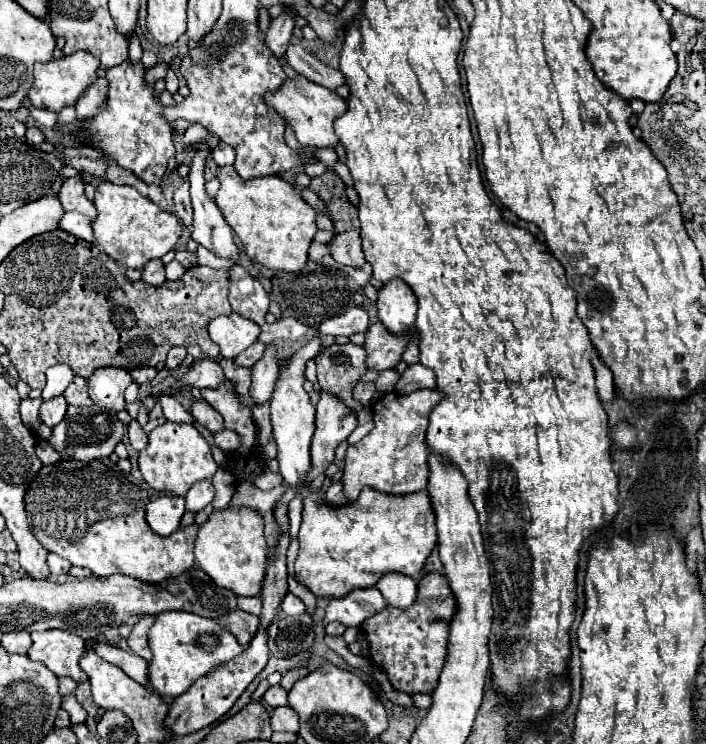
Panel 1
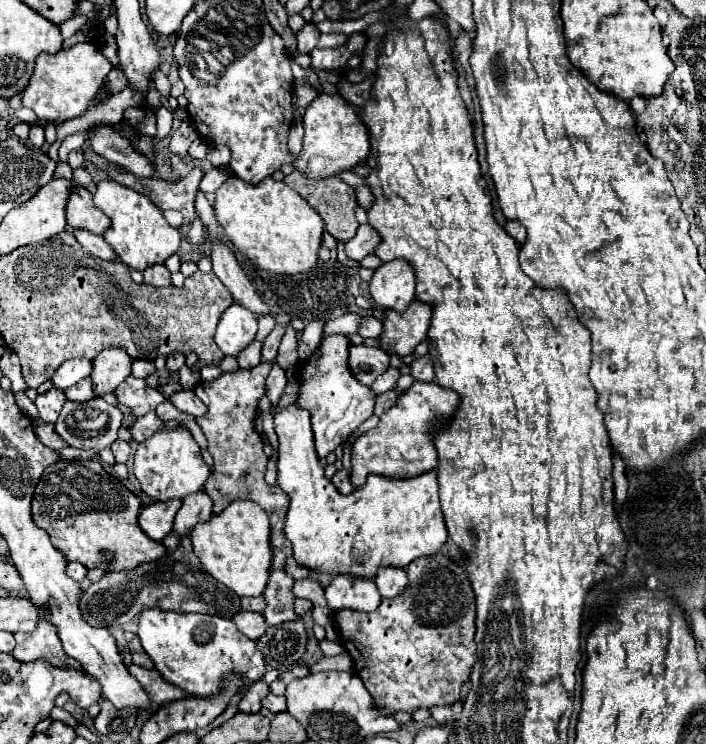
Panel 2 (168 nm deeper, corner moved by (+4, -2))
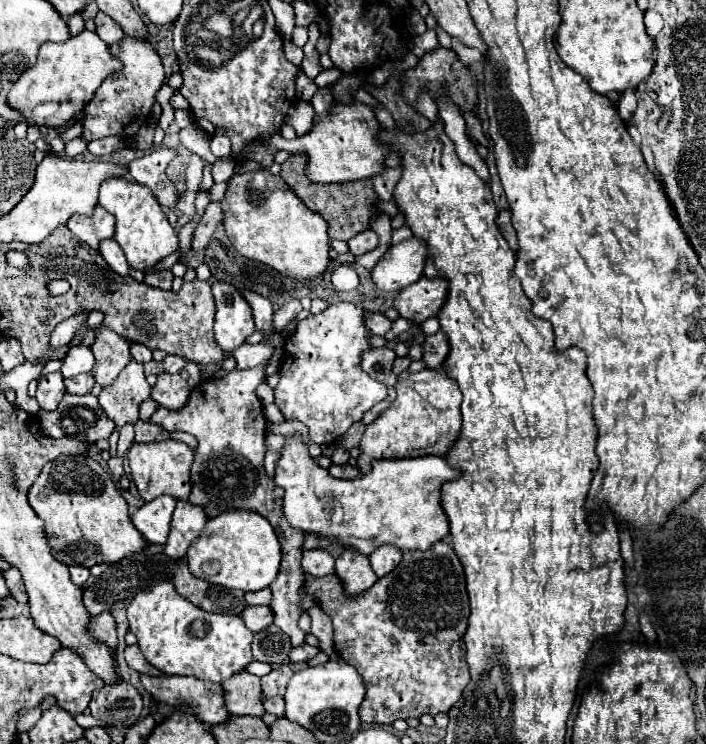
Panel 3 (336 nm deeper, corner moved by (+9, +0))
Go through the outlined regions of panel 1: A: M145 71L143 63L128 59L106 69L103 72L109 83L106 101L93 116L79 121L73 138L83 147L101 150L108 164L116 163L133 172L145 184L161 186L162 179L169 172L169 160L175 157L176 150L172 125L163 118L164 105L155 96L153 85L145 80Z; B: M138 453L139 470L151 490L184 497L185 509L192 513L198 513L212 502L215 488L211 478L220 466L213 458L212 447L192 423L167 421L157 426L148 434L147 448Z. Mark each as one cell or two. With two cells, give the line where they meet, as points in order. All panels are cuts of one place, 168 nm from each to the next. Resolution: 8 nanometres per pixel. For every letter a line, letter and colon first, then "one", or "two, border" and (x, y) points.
A: one
B: two, border (210, 479), (206, 478), (195, 482), (186, 491), (184, 496)

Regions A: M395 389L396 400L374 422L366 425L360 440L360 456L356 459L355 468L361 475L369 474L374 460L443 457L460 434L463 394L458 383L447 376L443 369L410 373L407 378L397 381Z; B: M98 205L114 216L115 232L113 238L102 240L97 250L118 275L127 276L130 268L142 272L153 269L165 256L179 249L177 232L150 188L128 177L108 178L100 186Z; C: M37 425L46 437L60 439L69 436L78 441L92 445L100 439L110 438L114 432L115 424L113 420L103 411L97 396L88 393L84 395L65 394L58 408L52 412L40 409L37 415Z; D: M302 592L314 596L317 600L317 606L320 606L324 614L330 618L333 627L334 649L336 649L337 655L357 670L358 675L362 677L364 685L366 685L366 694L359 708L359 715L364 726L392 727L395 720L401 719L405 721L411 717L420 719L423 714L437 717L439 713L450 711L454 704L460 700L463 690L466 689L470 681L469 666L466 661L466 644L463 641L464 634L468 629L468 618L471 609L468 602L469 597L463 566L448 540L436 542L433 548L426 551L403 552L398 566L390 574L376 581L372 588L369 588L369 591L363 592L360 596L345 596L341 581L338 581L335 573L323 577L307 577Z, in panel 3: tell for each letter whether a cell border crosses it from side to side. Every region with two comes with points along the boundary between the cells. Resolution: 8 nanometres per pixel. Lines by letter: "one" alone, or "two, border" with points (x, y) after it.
A: one
B: two, border (113, 238), (123, 252), (126, 262), (131, 267)
C: one
D: one

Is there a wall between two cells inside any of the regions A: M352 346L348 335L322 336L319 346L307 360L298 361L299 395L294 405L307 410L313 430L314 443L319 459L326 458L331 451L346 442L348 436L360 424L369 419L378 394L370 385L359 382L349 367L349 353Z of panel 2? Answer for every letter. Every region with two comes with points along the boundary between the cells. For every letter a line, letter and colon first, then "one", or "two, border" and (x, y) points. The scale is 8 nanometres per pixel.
A: one

